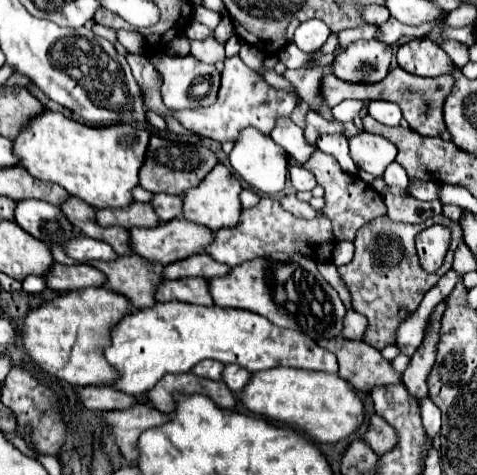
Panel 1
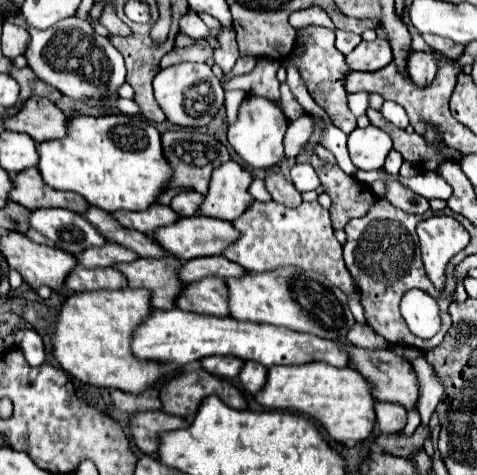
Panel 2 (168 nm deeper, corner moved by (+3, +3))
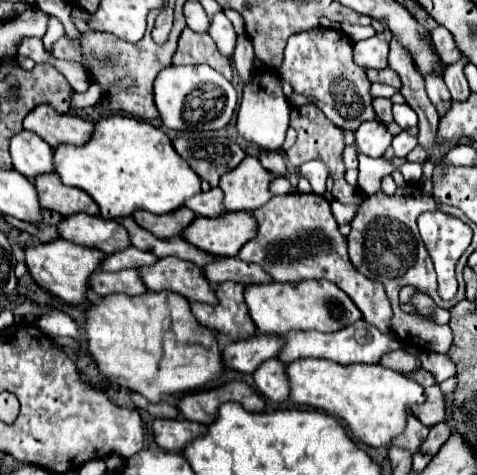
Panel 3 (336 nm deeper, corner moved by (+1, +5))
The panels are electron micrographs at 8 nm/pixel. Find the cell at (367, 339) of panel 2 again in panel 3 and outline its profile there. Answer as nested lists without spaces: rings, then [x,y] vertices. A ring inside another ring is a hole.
[[[402,349],[389,352],[382,356],[380,364],[401,373],[412,372],[421,368],[420,360]]]

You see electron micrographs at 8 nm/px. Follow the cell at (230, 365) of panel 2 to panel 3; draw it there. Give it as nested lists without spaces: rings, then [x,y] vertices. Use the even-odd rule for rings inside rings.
[[[256,336],[248,340],[238,340],[222,350],[222,362],[226,368],[252,374],[264,360],[276,358],[280,348],[282,342],[278,342],[276,336]]]

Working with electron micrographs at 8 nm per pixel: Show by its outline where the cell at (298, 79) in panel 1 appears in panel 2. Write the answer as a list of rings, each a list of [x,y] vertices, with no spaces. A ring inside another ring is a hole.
[[[308,26],[308,28],[304,28],[304,34],[302,34],[304,50],[302,52],[294,50],[286,58],[286,62],[292,62],[298,68],[302,80],[308,86],[308,92],[312,94],[315,102],[330,114],[334,126],[338,126],[344,134],[350,134],[356,128],[356,116],[348,108],[348,92],[344,88],[344,78],[350,72],[350,68],[344,62],[342,52],[336,50],[334,40],[336,38],[334,38],[332,30],[320,28],[320,26]]]

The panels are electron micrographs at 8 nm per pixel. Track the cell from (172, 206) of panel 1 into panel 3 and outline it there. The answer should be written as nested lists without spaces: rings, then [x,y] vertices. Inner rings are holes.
[[[210,188],[208,192],[200,192],[192,198],[188,198],[184,206],[190,208],[196,216],[220,216],[226,212],[222,206],[222,190],[220,188]]]

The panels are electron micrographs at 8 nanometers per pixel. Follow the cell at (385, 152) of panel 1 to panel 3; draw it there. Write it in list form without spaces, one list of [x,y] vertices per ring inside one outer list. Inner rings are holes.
[[[364,122],[362,126],[358,126],[358,130],[354,132],[356,138],[356,146],[360,154],[366,154],[370,158],[380,158],[384,156],[384,152],[388,150],[388,146],[392,144],[392,134],[388,132],[388,128],[378,122]]]

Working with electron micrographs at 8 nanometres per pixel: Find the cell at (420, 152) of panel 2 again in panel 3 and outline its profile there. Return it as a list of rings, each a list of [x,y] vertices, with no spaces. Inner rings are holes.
[[[376,98],[372,102],[376,116],[380,118],[380,122],[384,122],[386,126],[392,122],[392,102],[388,98]]]

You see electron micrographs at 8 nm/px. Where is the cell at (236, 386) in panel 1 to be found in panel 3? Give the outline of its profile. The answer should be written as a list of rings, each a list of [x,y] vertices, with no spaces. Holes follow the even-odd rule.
[[[272,358],[262,362],[256,372],[252,374],[256,388],[260,390],[260,394],[264,394],[264,398],[272,400],[272,402],[284,402],[288,400],[288,378],[286,378],[286,364],[282,364],[280,360]]]

